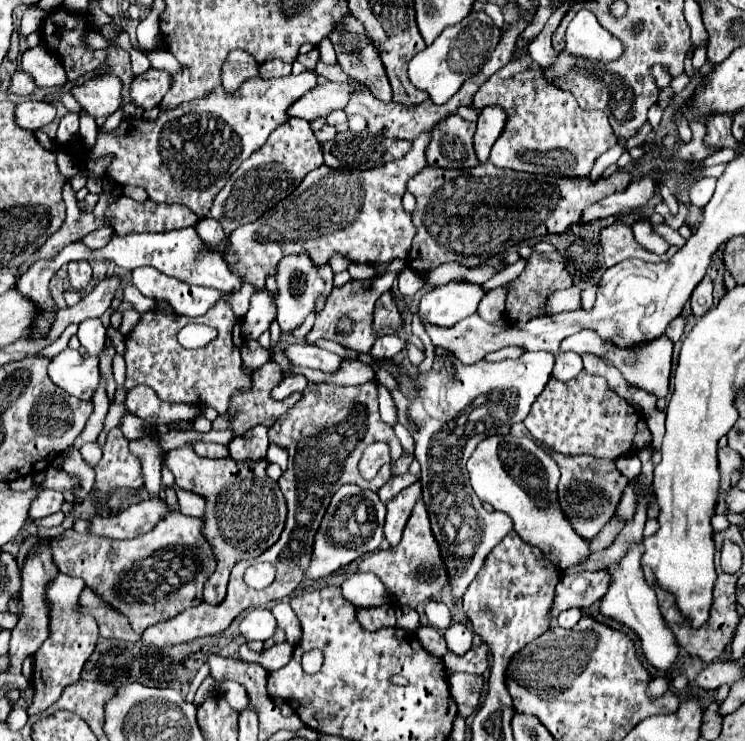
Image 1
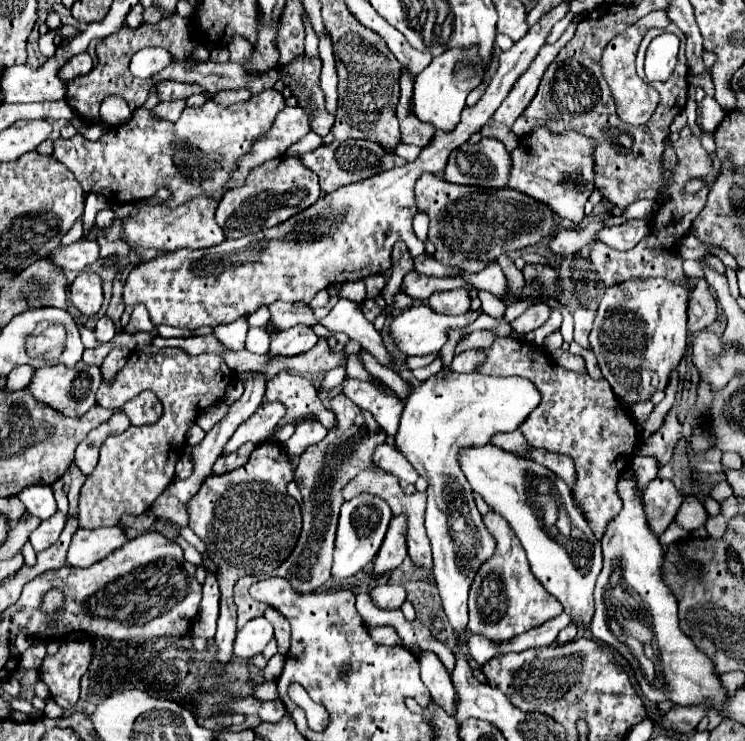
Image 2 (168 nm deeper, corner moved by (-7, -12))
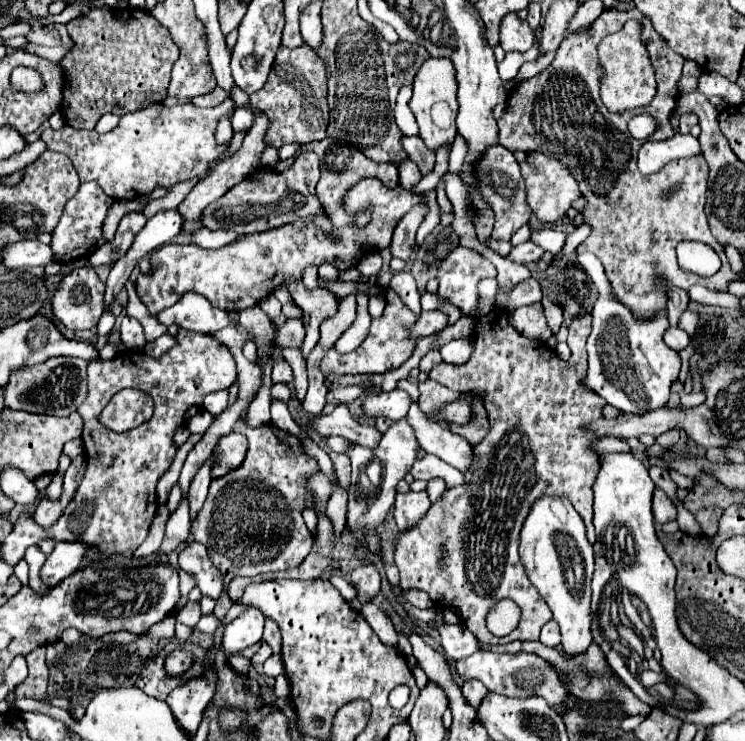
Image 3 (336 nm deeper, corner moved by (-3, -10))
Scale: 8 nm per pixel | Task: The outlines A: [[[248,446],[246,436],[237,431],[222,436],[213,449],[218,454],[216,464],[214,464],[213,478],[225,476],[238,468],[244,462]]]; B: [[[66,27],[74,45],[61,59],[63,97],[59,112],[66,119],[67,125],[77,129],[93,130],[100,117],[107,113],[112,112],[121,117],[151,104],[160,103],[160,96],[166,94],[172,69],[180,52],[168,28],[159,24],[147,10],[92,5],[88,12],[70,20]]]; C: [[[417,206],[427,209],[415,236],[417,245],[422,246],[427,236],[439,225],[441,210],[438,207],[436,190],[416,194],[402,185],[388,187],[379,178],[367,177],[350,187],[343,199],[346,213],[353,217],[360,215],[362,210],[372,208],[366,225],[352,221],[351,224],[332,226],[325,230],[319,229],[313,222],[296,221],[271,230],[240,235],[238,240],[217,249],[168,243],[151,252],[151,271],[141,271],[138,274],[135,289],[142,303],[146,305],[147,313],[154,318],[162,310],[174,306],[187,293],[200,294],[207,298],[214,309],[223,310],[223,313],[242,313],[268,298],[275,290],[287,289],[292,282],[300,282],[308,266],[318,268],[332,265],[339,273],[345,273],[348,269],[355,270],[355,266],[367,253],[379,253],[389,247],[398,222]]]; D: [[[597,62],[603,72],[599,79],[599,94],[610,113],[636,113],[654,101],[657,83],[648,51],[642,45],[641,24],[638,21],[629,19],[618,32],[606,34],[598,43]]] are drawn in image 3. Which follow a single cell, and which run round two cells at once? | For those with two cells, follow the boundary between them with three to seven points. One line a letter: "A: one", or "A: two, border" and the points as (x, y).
A: one
B: one
C: one
D: one

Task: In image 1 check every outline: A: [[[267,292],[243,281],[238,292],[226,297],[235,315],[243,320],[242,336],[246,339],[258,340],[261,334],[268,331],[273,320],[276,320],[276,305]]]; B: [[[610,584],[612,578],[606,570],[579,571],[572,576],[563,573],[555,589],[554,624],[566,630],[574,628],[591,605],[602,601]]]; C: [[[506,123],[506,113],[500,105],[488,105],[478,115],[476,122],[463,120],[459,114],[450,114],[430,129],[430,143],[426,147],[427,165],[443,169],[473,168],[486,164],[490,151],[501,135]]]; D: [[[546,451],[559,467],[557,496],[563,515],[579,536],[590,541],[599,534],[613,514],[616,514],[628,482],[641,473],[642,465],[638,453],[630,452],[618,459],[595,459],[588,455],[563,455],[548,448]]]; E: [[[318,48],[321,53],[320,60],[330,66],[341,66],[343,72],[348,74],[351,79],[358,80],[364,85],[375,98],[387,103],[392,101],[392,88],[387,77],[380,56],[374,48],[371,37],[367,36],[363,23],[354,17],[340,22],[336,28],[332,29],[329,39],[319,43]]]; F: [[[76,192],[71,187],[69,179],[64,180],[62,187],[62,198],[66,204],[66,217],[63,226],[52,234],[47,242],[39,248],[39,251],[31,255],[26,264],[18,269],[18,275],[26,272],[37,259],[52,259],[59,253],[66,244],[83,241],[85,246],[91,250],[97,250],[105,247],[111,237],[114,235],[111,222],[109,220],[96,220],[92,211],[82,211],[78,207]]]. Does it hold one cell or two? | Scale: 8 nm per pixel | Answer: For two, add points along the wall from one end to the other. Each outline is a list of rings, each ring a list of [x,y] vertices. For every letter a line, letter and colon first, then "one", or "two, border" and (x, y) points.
A: two, border (258, 289), (251, 296), (249, 307), (242, 316), (242, 319)
B: two, border (585, 610), (581, 607), (571, 606), (563, 609), (554, 618)
C: two, border (476, 122), (475, 131), (472, 136), (472, 147), (479, 162)
D: two, border (612, 459), (613, 465), (630, 480)
E: two, border (329, 38), (334, 49), (335, 59), (339, 64)
F: two, border (110, 225), (97, 227), (90, 231), (82, 240)

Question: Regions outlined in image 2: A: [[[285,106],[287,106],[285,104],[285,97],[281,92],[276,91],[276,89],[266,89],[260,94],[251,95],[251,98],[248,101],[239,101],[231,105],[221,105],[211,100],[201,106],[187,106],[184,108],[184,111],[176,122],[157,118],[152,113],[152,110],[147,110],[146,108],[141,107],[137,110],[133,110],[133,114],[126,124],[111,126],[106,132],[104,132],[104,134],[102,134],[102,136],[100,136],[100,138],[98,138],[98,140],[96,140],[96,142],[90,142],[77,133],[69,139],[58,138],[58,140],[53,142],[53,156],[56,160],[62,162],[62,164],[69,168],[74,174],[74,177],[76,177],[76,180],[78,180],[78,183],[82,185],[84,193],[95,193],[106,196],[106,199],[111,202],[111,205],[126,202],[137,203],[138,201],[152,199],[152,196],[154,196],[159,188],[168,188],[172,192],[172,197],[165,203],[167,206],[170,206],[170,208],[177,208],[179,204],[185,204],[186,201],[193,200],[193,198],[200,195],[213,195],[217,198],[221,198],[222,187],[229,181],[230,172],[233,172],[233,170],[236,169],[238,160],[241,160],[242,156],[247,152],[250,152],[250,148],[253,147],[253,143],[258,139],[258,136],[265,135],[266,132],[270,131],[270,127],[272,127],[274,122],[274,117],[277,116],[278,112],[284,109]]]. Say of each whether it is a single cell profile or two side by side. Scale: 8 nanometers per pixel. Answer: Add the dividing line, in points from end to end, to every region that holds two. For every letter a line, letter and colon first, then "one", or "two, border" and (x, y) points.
A: one

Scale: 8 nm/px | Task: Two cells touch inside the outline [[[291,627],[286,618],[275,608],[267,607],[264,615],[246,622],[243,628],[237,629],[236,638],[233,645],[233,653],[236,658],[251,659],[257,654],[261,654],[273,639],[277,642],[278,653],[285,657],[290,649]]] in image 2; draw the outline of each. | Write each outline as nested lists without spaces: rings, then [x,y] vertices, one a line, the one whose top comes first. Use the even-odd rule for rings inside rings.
[[[267,607],[264,615],[268,619],[268,622],[272,624],[274,629],[274,639],[277,642],[278,653],[283,654],[285,657],[290,649],[290,636],[291,627],[290,623],[286,621],[286,618],[280,614],[275,608]]]
[[[259,616],[246,622],[243,628],[237,629],[233,645],[236,658],[251,659],[261,654],[274,639],[274,629],[265,616]]]

